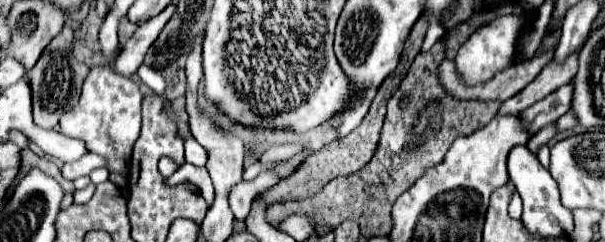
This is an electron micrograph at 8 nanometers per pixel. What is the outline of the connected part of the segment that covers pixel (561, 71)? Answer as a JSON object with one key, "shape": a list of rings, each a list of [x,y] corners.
{"shape":[[[579,52],[569,54],[571,58],[565,58],[563,62],[549,62],[531,84],[527,84],[519,94],[503,102],[499,114],[521,114],[547,94],[555,92],[559,86],[567,84],[577,72],[577,54]]]}

